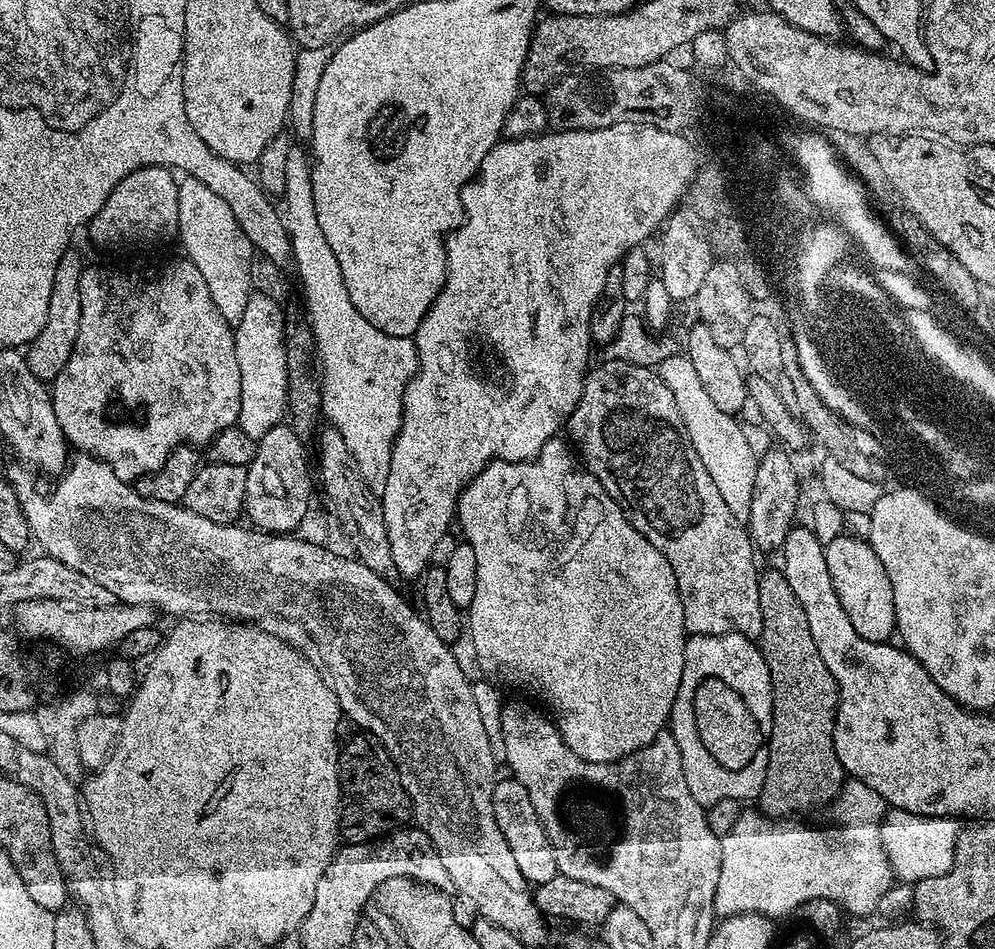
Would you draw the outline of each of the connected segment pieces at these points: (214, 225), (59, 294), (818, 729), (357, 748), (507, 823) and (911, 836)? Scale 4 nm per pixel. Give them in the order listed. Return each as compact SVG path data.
M191 178L181 179L179 185L178 240L179 243L184 243L183 255L194 266L198 266L210 290L210 298L214 298L214 306L218 306L218 314L222 314L228 324L235 326L242 318L246 302L254 291L252 243L238 224L238 218L234 218L234 210L225 200L218 198L218 194L210 190L210 186Z
M75 250L65 252L62 262L58 262L58 270L54 270L54 286L50 286L50 306L46 306L46 326L32 340L26 348L26 359L30 370L39 379L51 382L58 374L62 374L62 366L70 362L70 350L74 350L74 342L78 339L78 325L82 323L82 294L80 293L80 279L84 273L86 261Z
M768 568L758 575L758 606L762 606L762 634L758 638L760 653L766 658L766 666L770 670L770 686L772 687L772 729L768 732L768 765L766 766L766 778L762 782L762 790L758 797L759 811L773 818L796 818L799 812L812 812L815 808L831 805L840 787L845 782L846 773L844 767L838 762L838 754L834 750L834 726L836 725L836 711L840 705L840 691L836 685L834 674L826 670L826 662L822 662L822 654L818 654L818 646L814 646L814 638L810 635L810 622L806 622L806 610L802 610L802 602L794 595L786 574L779 568Z
M356 734L348 741L343 741L338 762L338 778L340 779L340 831L339 835L349 844L366 844L370 840L378 840L403 829L407 820L413 819L412 801L406 790L400 785L400 776L396 773L394 762L380 741L368 734Z
M511 778L497 779L492 791L492 806L494 822L498 822L498 830L502 830L502 838L506 838L506 846L510 846L510 854L514 857L514 863L521 871L522 878L526 878L532 886L550 882L550 878L558 875L554 850L538 818L538 810L534 810L534 802L530 802L530 794L526 794L526 786Z
M889 811L880 825L880 841L895 879L915 882L946 874L954 866L961 827L961 821L950 816L919 816L913 812Z

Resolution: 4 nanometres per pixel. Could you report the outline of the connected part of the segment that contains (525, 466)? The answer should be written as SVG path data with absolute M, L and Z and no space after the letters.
M557 438L546 442L539 457L534 460L492 460L462 490L460 500L456 503L456 520L458 528L460 524L464 531L463 539L470 550L474 550L474 559L478 562L478 586L474 590L474 602L470 602L466 609L466 632L472 635L472 652L485 677L505 680L545 700L549 708L547 711L555 717L556 729L564 737L566 746L578 754L578 758L595 764L614 764L631 752L637 752L642 746L654 742L654 738L665 731L669 723L674 698L682 682L684 665L686 633L682 598L678 594L678 582L674 578L674 570L670 570L670 562L666 562L664 555L629 522L628 516L620 509L620 503L610 498L598 478L587 471L583 463L578 462L569 441L564 440Z

